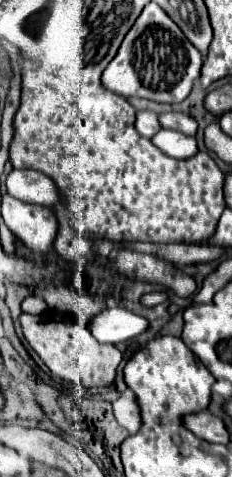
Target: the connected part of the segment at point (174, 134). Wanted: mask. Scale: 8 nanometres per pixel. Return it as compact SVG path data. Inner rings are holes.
M159 130L153 136L153 144L173 158L189 158L189 156L197 154L195 136L187 136L177 130Z

